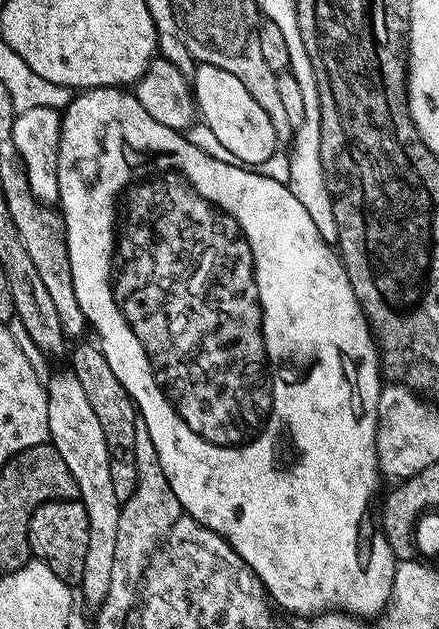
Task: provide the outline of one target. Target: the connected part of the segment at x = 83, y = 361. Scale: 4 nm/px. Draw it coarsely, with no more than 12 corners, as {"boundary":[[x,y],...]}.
{"boundary":[[99,344],[80,345],[70,371],[102,423],[120,502],[136,485],[132,396]]}

